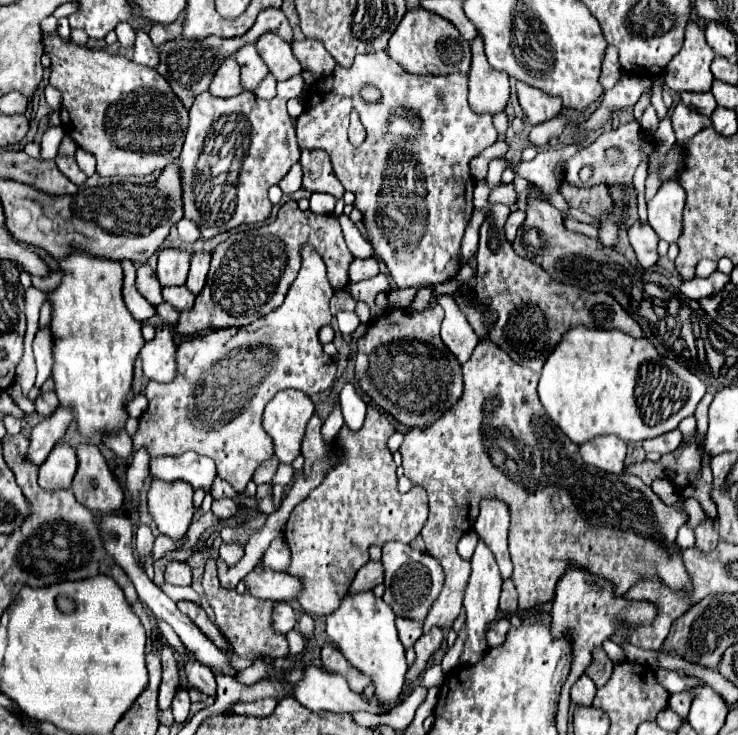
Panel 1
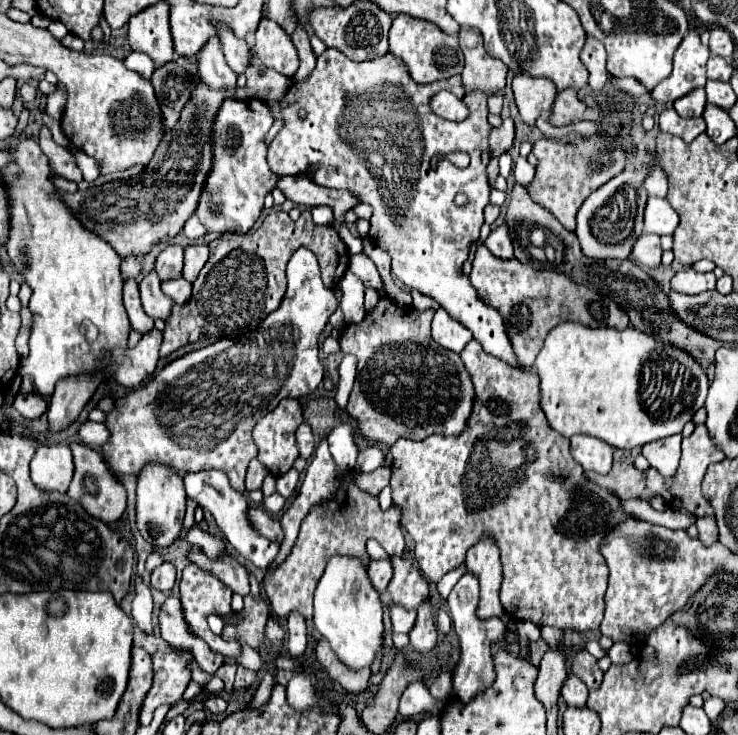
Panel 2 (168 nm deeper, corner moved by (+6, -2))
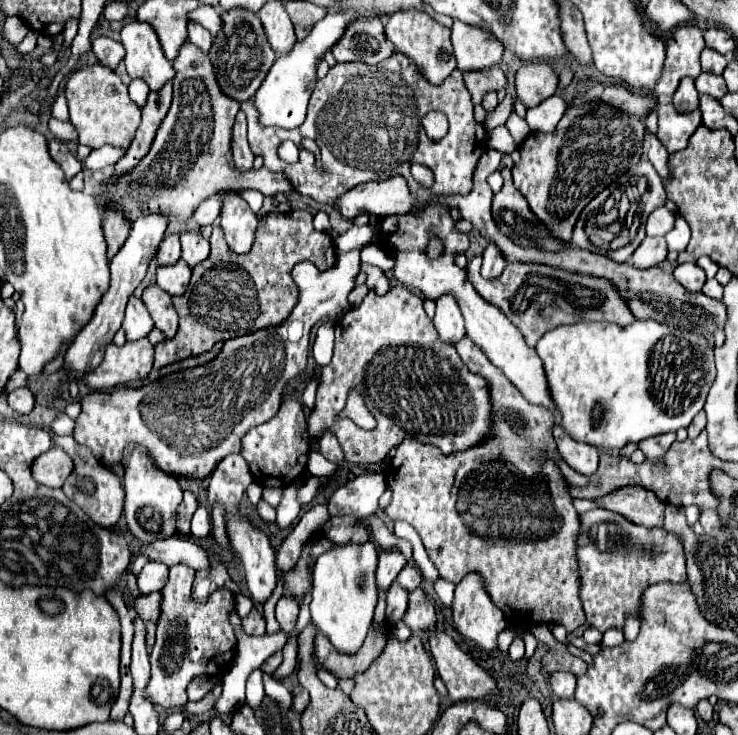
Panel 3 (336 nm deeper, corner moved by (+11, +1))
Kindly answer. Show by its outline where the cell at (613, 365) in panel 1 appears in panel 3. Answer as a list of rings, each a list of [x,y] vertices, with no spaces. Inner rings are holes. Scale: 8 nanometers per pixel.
[[[607,321],[561,325],[547,331],[537,341],[537,355],[543,361],[551,399],[561,413],[561,425],[573,439],[599,449],[623,449],[627,443],[639,443],[655,435],[687,427],[703,409],[707,391],[715,379],[713,349],[707,339],[687,333],[677,337],[687,343],[673,343],[673,327],[657,321],[635,321],[619,327]]]

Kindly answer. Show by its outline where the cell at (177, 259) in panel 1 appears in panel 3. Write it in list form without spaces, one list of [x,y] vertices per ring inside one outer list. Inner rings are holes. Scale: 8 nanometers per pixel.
[[[167,235],[157,251],[157,261],[159,265],[173,265],[179,261],[181,247],[179,247],[179,235]]]

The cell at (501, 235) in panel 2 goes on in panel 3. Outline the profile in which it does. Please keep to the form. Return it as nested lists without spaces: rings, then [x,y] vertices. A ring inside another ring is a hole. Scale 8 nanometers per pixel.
[[[493,243],[487,245],[485,253],[483,253],[483,267],[481,267],[481,275],[485,279],[495,279],[503,273],[505,269],[505,259],[501,259],[501,251],[497,251],[497,247],[493,247]]]

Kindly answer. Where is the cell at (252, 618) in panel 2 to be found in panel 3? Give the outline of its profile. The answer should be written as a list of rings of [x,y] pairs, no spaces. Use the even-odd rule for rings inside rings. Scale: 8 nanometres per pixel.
[[[253,607],[251,613],[243,619],[243,627],[249,635],[263,635],[265,633],[265,619],[257,607]]]

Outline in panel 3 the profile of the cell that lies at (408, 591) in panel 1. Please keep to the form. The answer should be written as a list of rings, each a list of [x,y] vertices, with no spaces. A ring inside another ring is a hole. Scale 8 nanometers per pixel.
[[[405,565],[403,569],[401,569],[401,573],[397,575],[397,579],[395,579],[403,589],[407,589],[409,593],[411,591],[415,591],[417,587],[419,587],[419,583],[421,583],[421,573],[419,573],[419,569],[415,569],[413,565]]]

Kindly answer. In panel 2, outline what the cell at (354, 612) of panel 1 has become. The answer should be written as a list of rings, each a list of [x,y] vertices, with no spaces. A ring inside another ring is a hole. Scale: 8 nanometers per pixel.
[[[332,556],[314,592],[314,626],[330,642],[340,662],[354,670],[372,664],[382,644],[382,614],[380,592],[374,590],[362,560]]]

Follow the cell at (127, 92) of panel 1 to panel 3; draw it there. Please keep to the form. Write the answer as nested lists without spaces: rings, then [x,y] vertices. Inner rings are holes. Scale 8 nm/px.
[[[99,61],[71,71],[65,85],[65,97],[69,103],[71,123],[79,135],[79,143],[91,149],[99,149],[103,145],[113,145],[123,151],[129,149],[129,143],[133,141],[133,135],[141,123],[141,107],[129,99],[127,85],[115,75],[115,71],[101,65]]]

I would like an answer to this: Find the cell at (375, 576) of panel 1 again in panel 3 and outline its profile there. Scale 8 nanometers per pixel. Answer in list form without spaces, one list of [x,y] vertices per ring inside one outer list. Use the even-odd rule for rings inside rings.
[[[381,551],[377,563],[377,587],[379,591],[387,591],[389,585],[395,581],[397,571],[405,567],[407,559],[399,551]]]

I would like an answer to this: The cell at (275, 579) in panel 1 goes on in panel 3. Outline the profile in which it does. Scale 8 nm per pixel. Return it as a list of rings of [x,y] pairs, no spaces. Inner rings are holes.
[[[173,535],[163,541],[155,541],[147,547],[147,557],[159,563],[165,563],[169,567],[183,563],[193,569],[205,569],[209,567],[209,553],[189,537]]]

